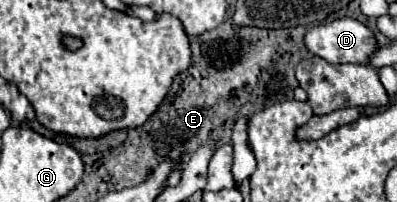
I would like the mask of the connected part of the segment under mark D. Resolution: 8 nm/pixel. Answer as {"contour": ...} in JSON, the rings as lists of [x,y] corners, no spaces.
{"contour":[[[338,18],[334,22],[308,30],[306,48],[330,64],[362,64],[368,66],[368,54],[378,42],[368,26],[354,18]]]}

